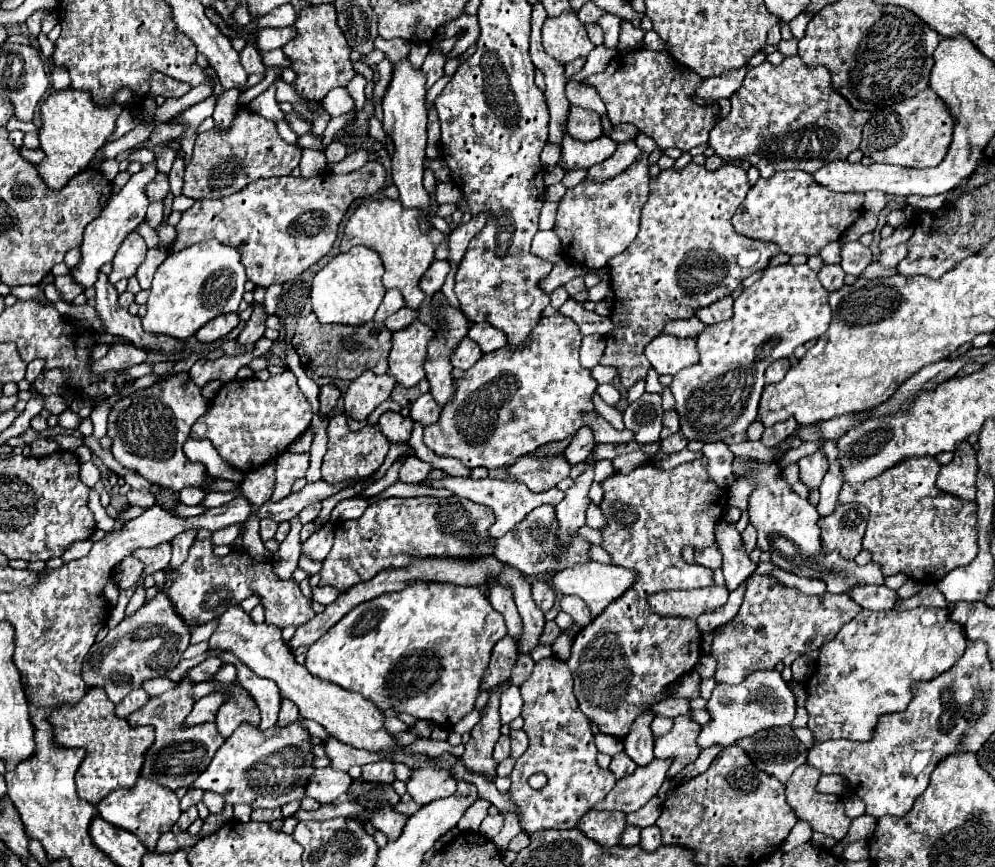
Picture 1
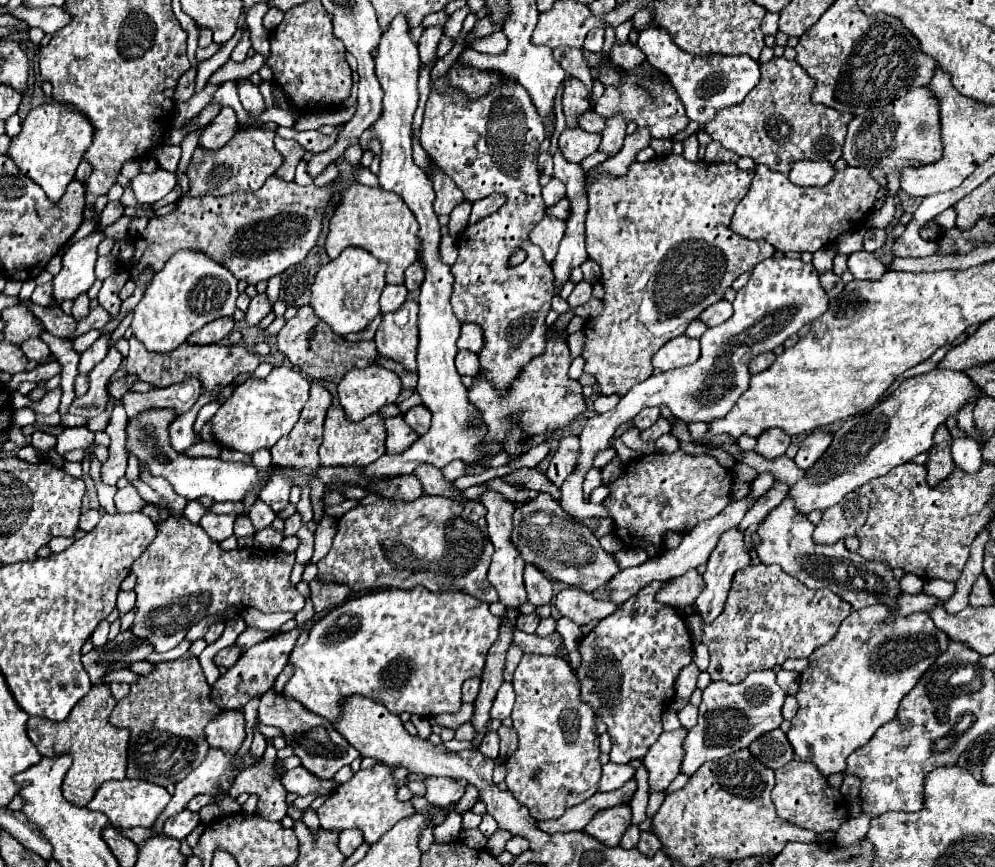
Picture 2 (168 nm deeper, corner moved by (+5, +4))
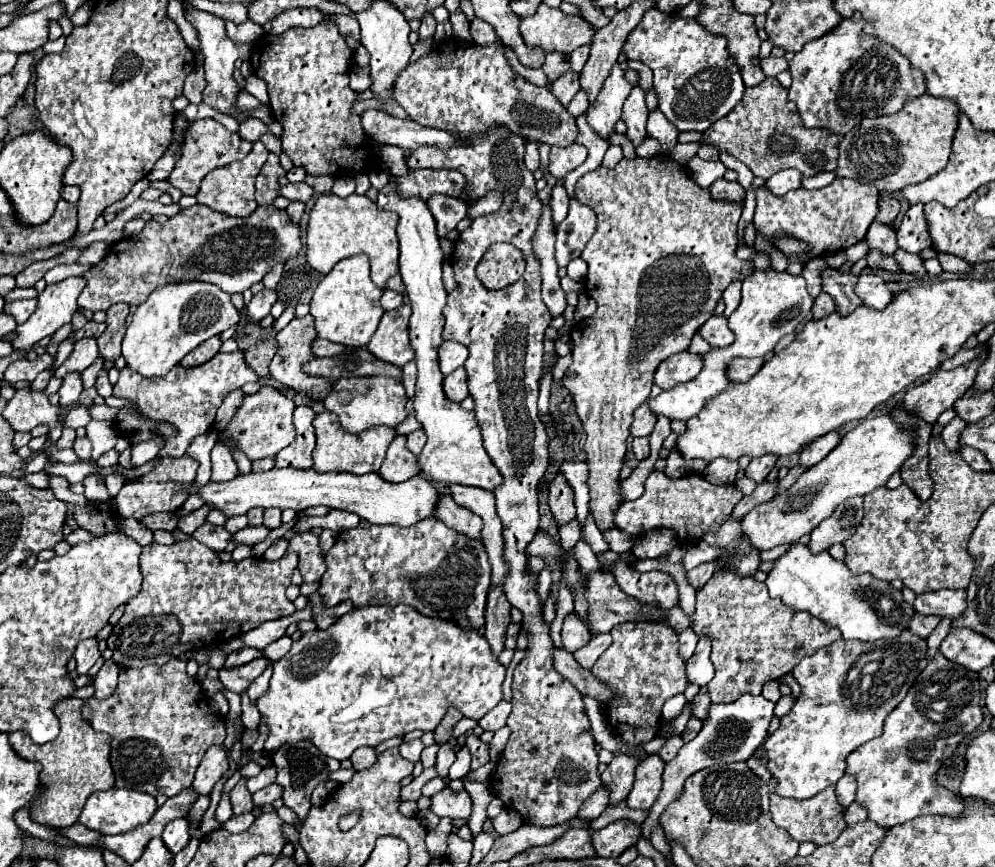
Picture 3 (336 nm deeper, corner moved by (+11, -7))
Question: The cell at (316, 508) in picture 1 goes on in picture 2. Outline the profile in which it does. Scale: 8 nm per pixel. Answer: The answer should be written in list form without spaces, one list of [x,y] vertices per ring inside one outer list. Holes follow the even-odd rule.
[[[292,514],[288,520],[284,520],[284,530],[282,530],[282,536],[288,538],[288,536],[294,536],[300,528],[300,514]]]

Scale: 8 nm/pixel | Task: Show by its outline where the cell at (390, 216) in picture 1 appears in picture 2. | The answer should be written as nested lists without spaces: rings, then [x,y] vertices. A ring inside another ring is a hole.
[[[352,184],[340,192],[340,204],[330,216],[326,254],[334,260],[348,246],[358,246],[388,264],[386,284],[404,284],[404,270],[418,260],[418,224],[410,208],[398,194],[380,190],[378,186]]]

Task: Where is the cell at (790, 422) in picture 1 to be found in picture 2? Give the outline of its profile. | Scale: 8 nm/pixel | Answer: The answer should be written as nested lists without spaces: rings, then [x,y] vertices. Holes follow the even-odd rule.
[[[770,428],[770,432],[764,432],[762,436],[758,436],[758,444],[754,452],[758,452],[768,460],[774,460],[782,456],[788,446],[790,446],[790,436],[786,436],[786,432],[778,428]]]

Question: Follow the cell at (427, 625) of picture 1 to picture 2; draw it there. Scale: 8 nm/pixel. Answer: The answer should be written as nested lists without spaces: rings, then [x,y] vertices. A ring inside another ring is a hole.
[[[422,586],[412,592],[394,588],[386,592],[366,592],[316,620],[310,628],[308,642],[294,646],[288,658],[294,666],[294,674],[284,686],[284,696],[330,722],[334,720],[334,708],[356,694],[378,700],[394,714],[408,712],[424,718],[442,712],[452,714],[458,712],[462,704],[462,682],[482,676],[486,654],[498,638],[498,628],[500,618],[488,610],[488,604],[464,592],[430,594],[430,590]]]

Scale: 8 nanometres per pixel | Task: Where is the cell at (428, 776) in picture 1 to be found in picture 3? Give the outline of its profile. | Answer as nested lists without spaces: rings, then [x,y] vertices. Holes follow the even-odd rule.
[[[444,787],[440,793],[430,797],[430,811],[438,817],[450,817],[450,819],[460,819],[460,817],[470,817],[470,795],[466,791],[454,793],[450,787]]]

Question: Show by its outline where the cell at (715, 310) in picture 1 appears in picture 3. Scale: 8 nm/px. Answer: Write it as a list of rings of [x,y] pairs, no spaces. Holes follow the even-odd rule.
[[[712,315],[700,329],[698,333],[712,345],[712,347],[726,347],[728,343],[734,341],[734,333],[728,329],[726,317]]]

